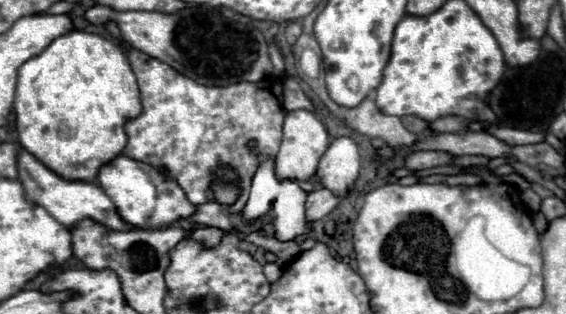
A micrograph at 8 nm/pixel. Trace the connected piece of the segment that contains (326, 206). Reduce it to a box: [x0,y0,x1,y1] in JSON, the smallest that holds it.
[306,188,340,222]

